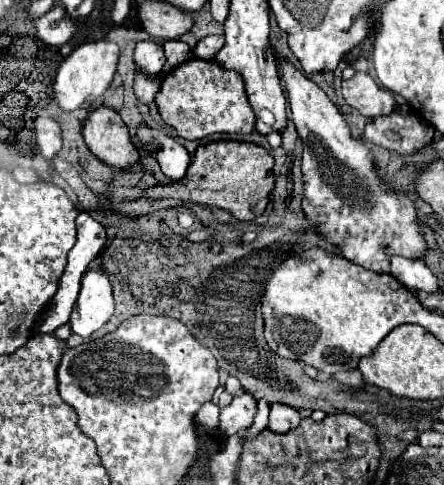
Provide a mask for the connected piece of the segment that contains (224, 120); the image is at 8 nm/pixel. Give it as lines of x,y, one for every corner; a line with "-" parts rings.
189,58
173,68
163,78
161,90
155,96
155,104
165,124
175,128
185,140
201,140
215,132
249,134
255,130
255,112
247,102
241,74
235,70
225,70
215,60

